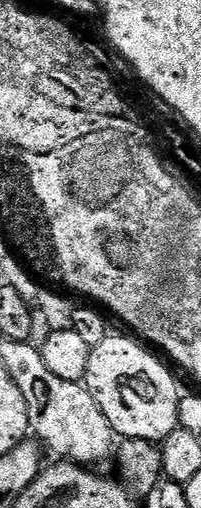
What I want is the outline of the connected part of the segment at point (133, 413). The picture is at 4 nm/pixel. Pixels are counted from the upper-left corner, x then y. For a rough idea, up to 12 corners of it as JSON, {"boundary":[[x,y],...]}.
{"boundary":[[111,334],[83,383],[118,437],[179,428],[176,378],[144,343]]}

